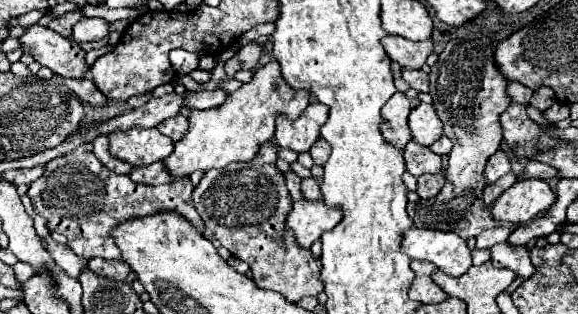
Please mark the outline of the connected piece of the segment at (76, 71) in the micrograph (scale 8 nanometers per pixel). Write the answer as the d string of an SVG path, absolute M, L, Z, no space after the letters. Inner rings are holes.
M29 26L27 32L19 38L23 52L31 54L35 62L51 68L57 76L63 78L85 78L89 64L85 62L85 50L75 40L57 36L53 30L43 26Z

